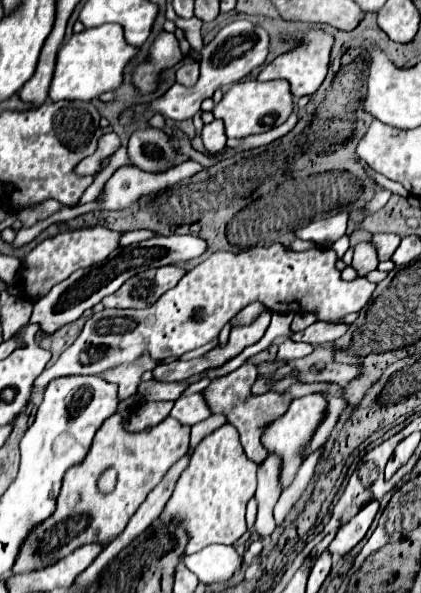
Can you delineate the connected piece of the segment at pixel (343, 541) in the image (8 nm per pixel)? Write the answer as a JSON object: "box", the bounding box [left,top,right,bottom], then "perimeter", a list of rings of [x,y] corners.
{"box":[329,501,379,555],"perimeter":[[[377,501],[367,503],[353,519],[349,519],[335,535],[335,539],[329,545],[329,553],[331,555],[347,555],[367,533],[367,529],[373,523],[373,517],[379,509]]]}

